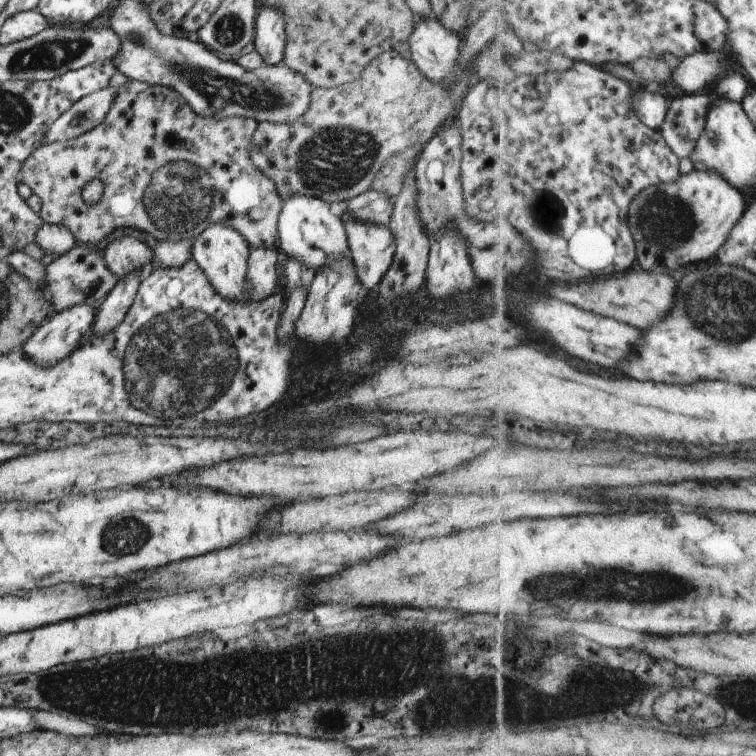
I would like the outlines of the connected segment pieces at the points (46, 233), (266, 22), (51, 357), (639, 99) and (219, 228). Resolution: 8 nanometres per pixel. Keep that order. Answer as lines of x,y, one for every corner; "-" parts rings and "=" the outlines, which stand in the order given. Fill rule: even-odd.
41,223
34,234
33,242
41,248
44,259
47,260
64,255
74,247
75,239
67,227
=
262,3
254,22
252,38
255,52
260,54
265,65
277,65
282,60
286,39
284,20
277,6
=
77,305
58,313
51,313
20,347
22,353
40,367
52,367
56,362
67,358
90,334
95,306
=
647,86
638,90
638,94
634,99
636,113
652,129
661,130
662,124
666,122
669,107
670,104
667,104
667,100
653,86
=
221,223
205,227
204,231
191,240
190,253
219,296
236,303
250,303
250,296
246,291
247,257
250,251
245,239
235,229

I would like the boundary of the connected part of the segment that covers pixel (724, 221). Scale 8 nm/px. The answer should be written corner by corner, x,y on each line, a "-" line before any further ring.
695,170
682,174
674,183
647,187
635,198
629,215
630,228
638,244
641,268
647,272
663,274
665,252
667,272
715,258
730,240
732,231
738,226
747,208
743,193
718,172

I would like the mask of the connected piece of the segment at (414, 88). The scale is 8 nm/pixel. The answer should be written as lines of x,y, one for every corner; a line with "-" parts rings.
395,51
382,52
361,71
357,80
339,87
312,87
306,111
292,123
258,121
250,138
249,158
275,185
282,200
294,194
315,197
326,203
341,202
367,191
383,161
413,143
425,145
459,107
459,101
473,83
468,69
460,72
459,82
449,87
427,80
410,59

